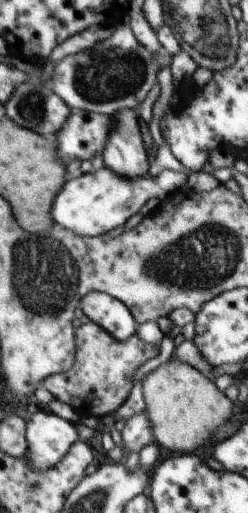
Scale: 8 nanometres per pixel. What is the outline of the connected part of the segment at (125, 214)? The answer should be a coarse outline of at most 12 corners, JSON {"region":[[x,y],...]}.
{"region":[[104,167],[67,181],[51,220],[79,236],[121,227],[186,188],[163,169],[127,180]]}

